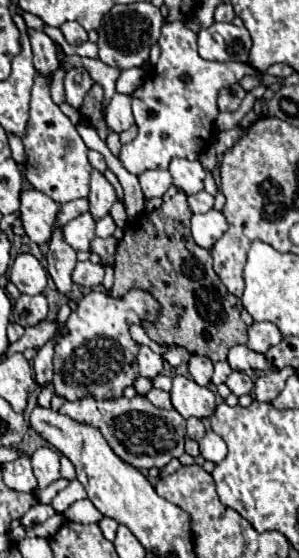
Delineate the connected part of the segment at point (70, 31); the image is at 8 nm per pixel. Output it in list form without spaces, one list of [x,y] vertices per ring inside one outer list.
[[[76,21],[62,23],[60,29],[62,29],[62,33],[64,33],[64,37],[66,37],[66,41],[68,41],[70,45],[80,45],[80,43],[88,41],[88,35],[86,35],[84,27],[82,27],[80,23],[76,23]]]

